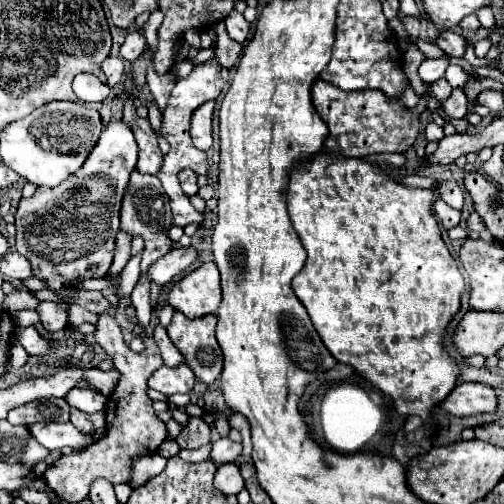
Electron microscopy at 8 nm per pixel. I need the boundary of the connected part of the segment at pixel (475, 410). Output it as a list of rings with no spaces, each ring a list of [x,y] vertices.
[[[460,382],[446,400],[440,402],[440,408],[452,416],[474,416],[482,412],[496,410],[496,394],[492,386],[478,382]]]

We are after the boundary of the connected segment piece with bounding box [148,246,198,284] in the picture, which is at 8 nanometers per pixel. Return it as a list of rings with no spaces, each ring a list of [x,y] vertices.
[[[178,246],[174,250],[170,250],[170,254],[162,256],[158,262],[152,264],[148,278],[158,284],[168,284],[174,276],[178,276],[186,268],[190,268],[196,258],[198,258],[198,252],[192,246],[188,246],[188,248]]]

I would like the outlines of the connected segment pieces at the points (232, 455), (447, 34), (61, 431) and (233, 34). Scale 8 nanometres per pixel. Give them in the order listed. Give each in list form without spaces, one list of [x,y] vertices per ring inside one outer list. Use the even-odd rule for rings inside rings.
[[[218,438],[212,444],[212,452],[210,452],[210,460],[216,464],[224,464],[224,462],[236,462],[240,458],[242,452],[242,444],[232,442],[230,438]]]
[[[444,30],[442,34],[438,34],[438,40],[436,40],[440,50],[444,50],[448,56],[454,56],[454,58],[464,56],[464,42],[466,40],[452,30]]]
[[[34,422],[26,424],[32,438],[48,448],[50,452],[62,450],[64,446],[76,448],[82,444],[92,444],[92,434],[82,434],[78,428],[72,426],[72,422],[56,424],[56,422]]]
[[[236,10],[230,12],[230,16],[226,16],[226,30],[228,30],[228,36],[236,42],[244,42],[246,36],[248,36],[248,30],[250,30],[250,24],[244,20],[244,16]]]

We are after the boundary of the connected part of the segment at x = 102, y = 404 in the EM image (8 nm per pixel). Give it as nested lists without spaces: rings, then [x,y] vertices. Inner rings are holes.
[[[74,388],[66,394],[64,398],[72,408],[82,410],[82,412],[100,412],[106,408],[108,398],[90,390],[90,388]]]

